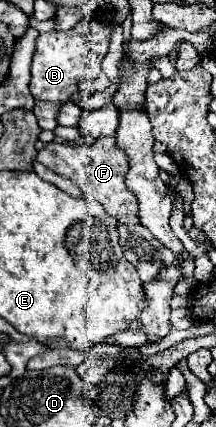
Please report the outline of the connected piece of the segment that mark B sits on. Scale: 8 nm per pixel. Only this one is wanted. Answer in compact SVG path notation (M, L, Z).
M93 17L83 19L81 23L77 23L77 27L69 31L41 33L35 41L35 55L29 81L29 91L33 99L65 103L67 99L71 99L73 93L79 91L77 87L81 81L97 77L101 71L101 59L107 55L109 49L109 37L113 27L113 23L107 23L101 17Z

